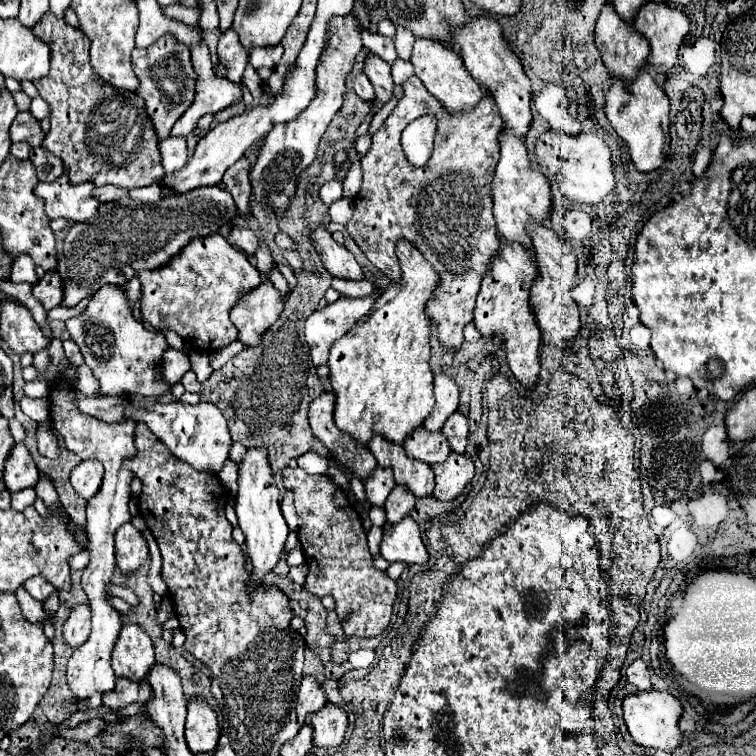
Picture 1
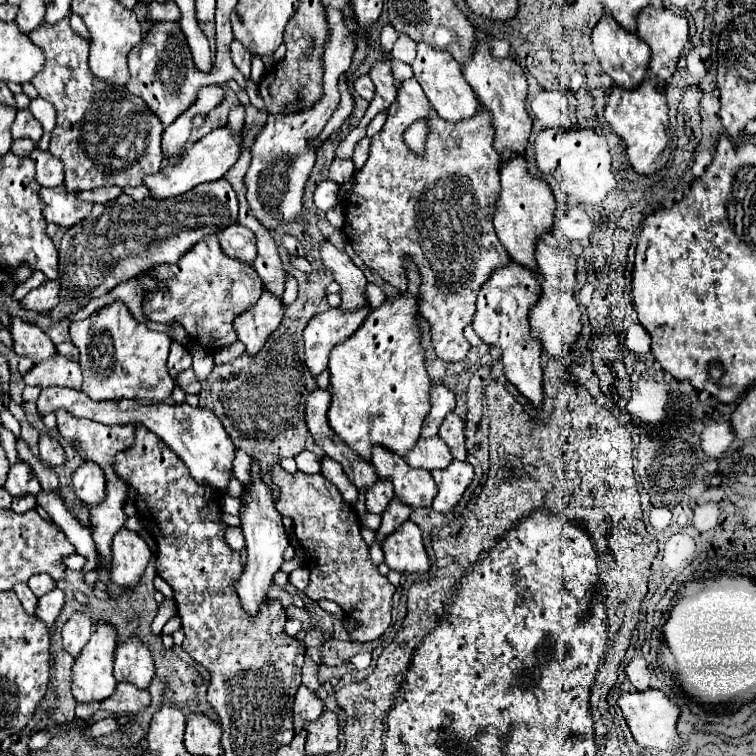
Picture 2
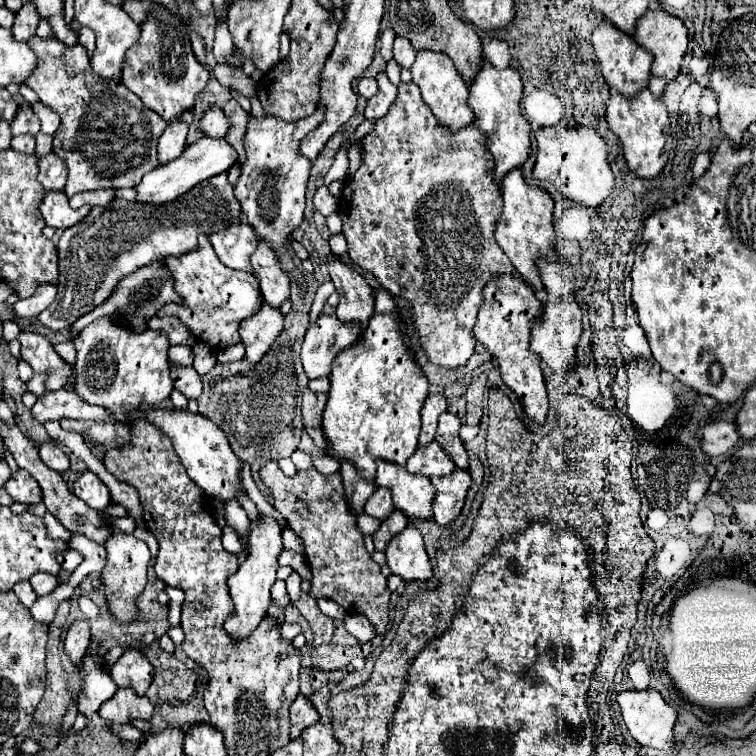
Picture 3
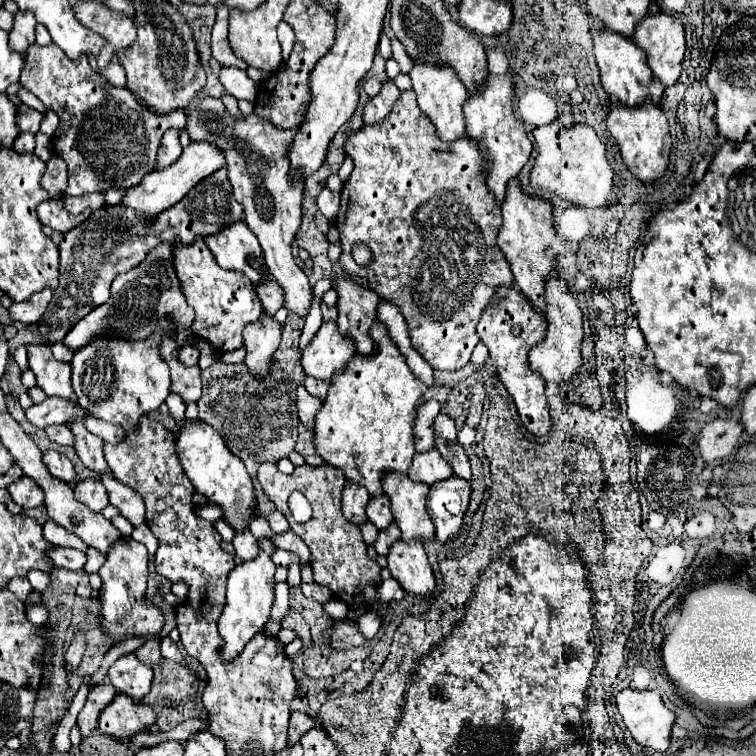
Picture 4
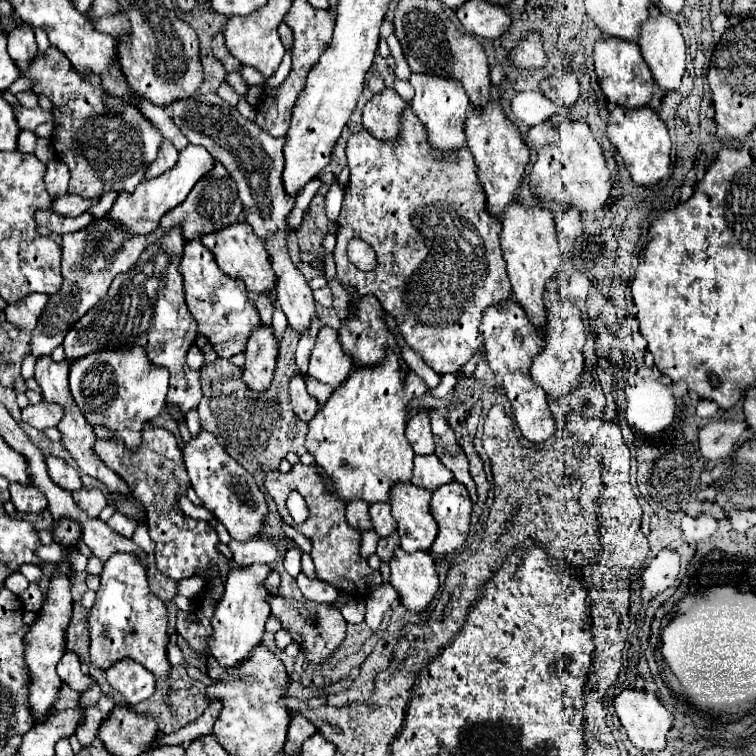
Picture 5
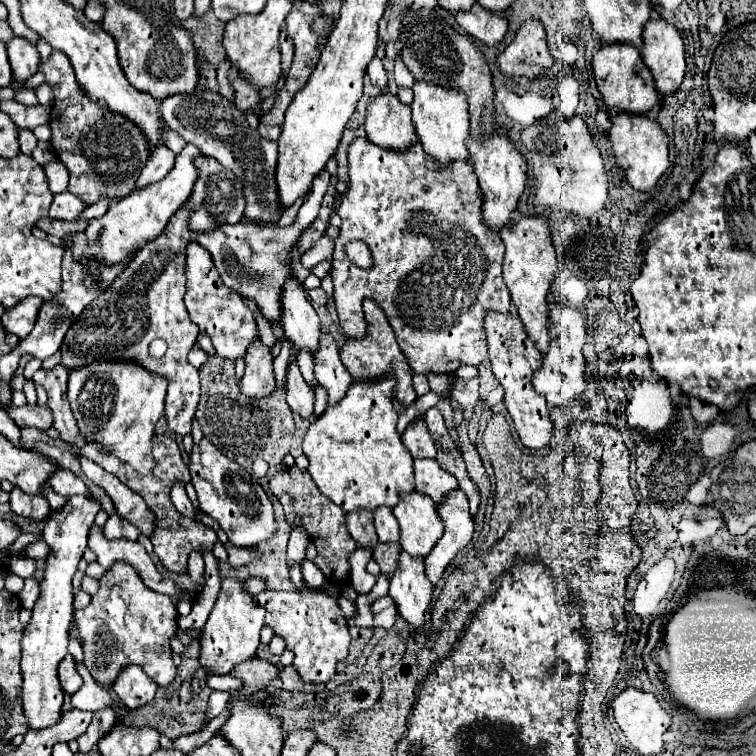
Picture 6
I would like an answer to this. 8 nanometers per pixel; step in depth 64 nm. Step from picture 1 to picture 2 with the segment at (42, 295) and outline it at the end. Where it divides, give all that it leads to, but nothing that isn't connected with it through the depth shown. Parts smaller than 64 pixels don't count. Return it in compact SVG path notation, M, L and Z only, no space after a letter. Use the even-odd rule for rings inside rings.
M44 280L38 288L34 288L32 292L28 292L22 300L20 306L24 310L32 310L32 312L48 312L50 308L54 308L60 300L60 282L58 280Z

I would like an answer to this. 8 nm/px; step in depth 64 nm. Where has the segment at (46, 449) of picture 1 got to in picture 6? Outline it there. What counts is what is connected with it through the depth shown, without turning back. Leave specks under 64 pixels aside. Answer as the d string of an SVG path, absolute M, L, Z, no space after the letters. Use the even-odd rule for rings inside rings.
M56 470L56 474L50 480L50 486L56 494L60 496L74 496L74 494L82 494L82 496L90 496L90 490L86 488L86 484L74 476L70 470Z

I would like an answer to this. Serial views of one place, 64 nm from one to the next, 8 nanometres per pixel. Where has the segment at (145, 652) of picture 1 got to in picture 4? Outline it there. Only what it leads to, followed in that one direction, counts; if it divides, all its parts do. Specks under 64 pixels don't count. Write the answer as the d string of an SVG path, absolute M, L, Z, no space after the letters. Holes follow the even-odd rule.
M124 654L120 656L110 668L108 668L108 678L110 678L110 684L132 698L132 702L140 702L148 692L150 692L150 684L152 684L152 668L142 664L134 654Z

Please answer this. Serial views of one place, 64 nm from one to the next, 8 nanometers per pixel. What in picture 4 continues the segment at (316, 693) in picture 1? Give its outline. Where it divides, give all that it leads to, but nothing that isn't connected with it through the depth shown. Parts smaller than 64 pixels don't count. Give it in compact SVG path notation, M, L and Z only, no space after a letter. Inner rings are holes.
M292 712L290 714L290 728L288 728L288 746L294 746L300 742L304 732L316 728L316 720L310 718L304 712Z

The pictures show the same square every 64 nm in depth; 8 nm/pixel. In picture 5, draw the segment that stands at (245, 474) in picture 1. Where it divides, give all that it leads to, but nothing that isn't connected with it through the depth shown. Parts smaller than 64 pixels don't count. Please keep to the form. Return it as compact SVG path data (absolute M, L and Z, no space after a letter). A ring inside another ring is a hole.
M254 564L248 568L238 568L228 572L224 584L224 596L216 606L212 616L212 634L208 638L208 656L212 656L222 668L232 668L242 662L254 646L260 644L264 634L264 624L270 616L270 608L266 598L270 596L268 590L262 588L262 580L270 574L266 564Z

